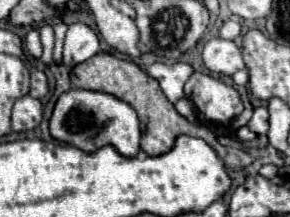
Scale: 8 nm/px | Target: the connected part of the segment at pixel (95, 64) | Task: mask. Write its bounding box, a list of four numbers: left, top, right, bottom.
[70,52,252,170]

